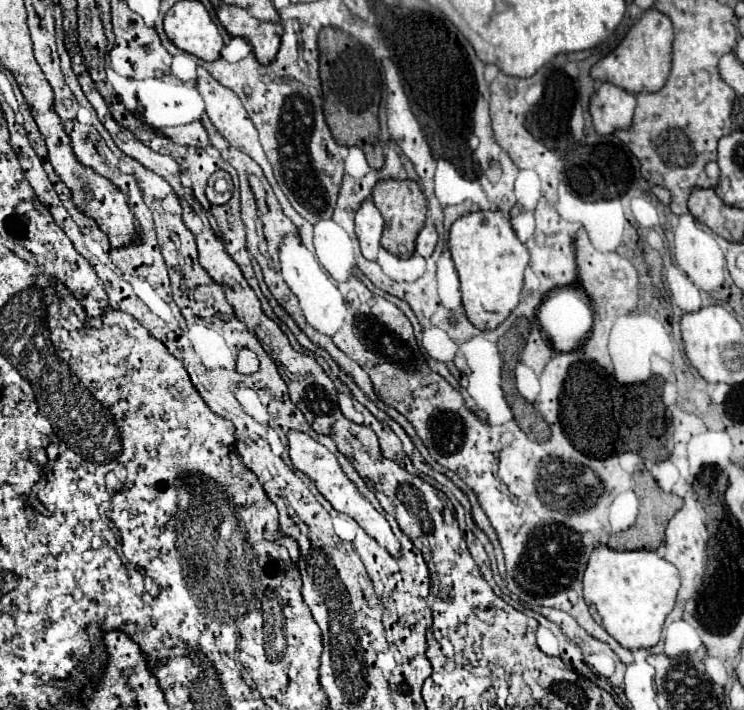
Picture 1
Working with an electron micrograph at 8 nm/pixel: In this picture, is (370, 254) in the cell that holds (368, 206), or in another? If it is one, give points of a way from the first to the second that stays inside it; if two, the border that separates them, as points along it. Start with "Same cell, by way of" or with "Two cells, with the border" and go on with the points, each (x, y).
Same cell, by way of (370, 237), (373, 249)

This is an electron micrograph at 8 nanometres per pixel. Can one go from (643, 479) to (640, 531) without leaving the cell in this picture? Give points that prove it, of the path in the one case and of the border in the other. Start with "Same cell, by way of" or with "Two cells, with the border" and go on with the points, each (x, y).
Same cell, by way of (649, 506)

